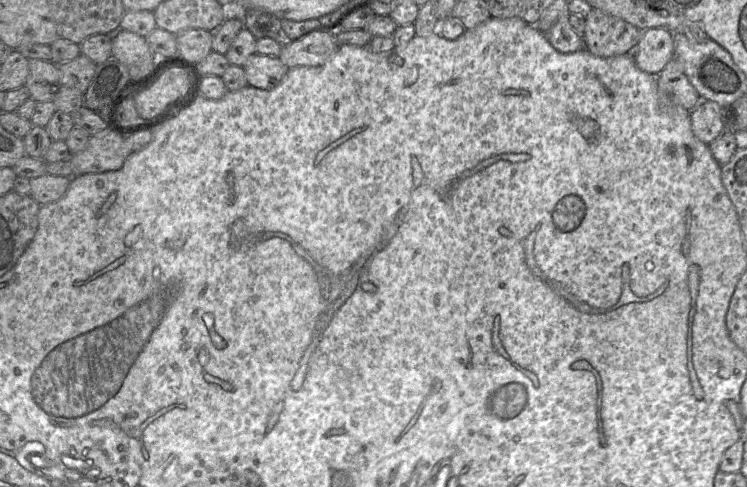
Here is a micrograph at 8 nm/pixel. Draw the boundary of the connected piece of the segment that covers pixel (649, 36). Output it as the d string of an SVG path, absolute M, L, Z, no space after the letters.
M650 28L641 33L633 57L637 67L657 76L674 57L674 33L665 28Z

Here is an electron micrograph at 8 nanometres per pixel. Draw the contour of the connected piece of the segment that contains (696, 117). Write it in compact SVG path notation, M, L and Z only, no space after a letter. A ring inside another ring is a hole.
M713 101L697 105L690 117L694 135L705 144L710 144L726 129L726 110Z

